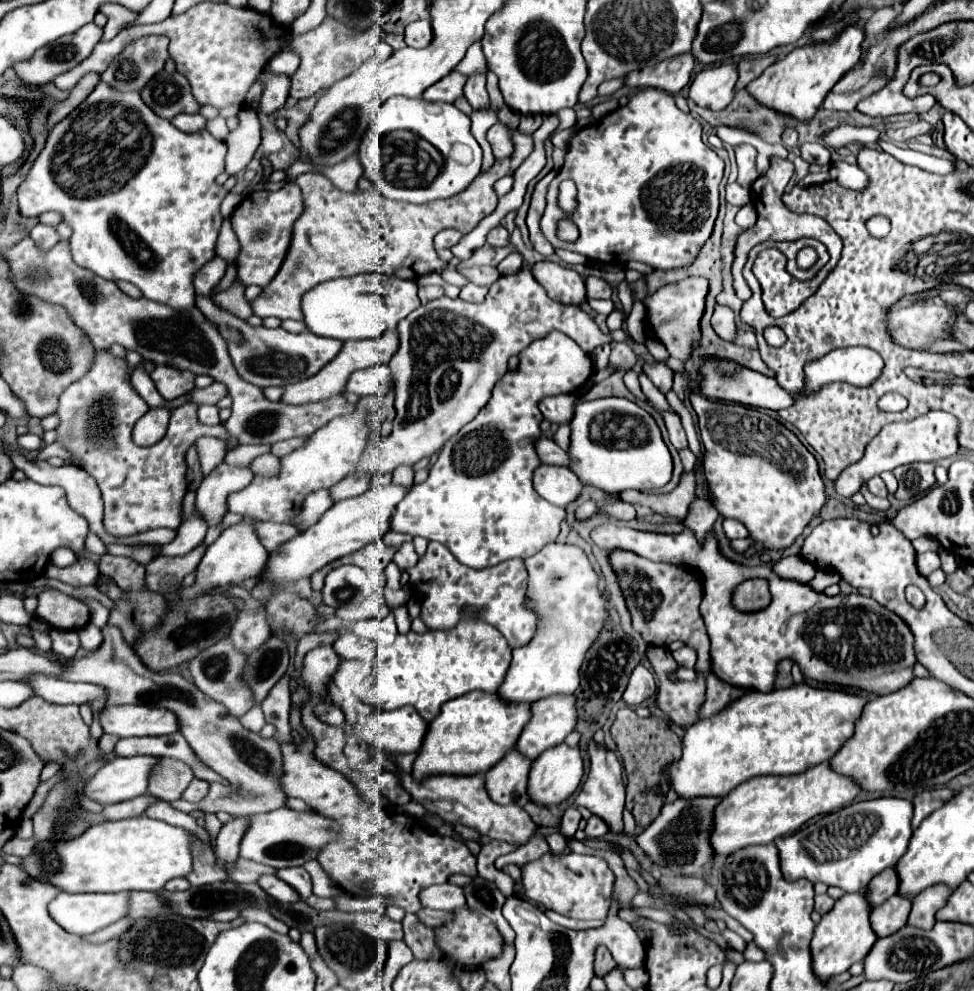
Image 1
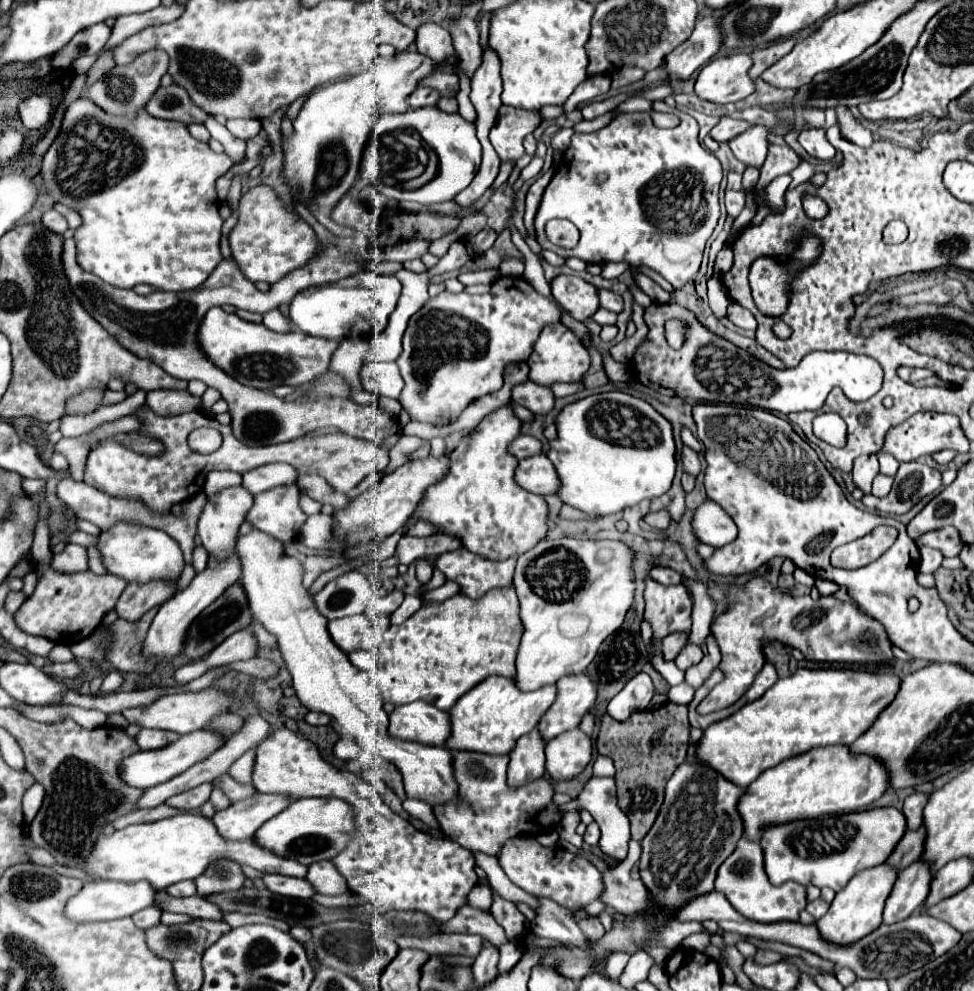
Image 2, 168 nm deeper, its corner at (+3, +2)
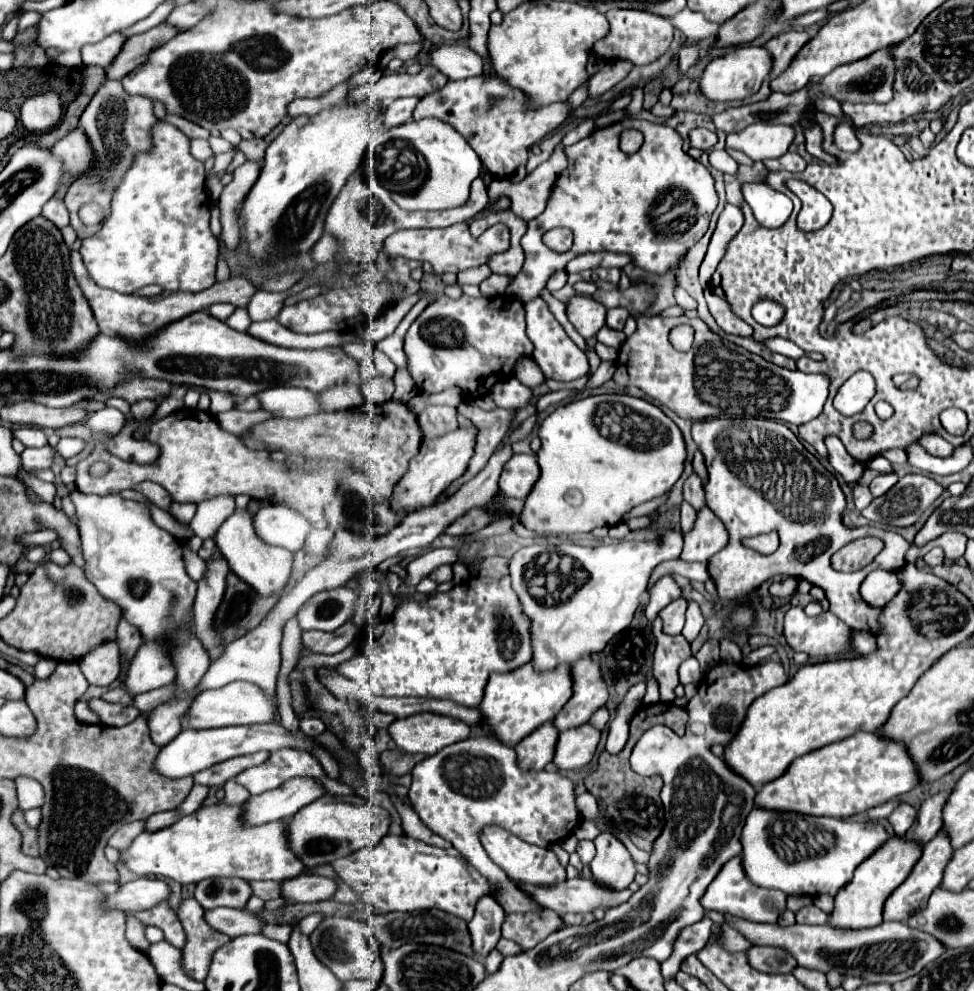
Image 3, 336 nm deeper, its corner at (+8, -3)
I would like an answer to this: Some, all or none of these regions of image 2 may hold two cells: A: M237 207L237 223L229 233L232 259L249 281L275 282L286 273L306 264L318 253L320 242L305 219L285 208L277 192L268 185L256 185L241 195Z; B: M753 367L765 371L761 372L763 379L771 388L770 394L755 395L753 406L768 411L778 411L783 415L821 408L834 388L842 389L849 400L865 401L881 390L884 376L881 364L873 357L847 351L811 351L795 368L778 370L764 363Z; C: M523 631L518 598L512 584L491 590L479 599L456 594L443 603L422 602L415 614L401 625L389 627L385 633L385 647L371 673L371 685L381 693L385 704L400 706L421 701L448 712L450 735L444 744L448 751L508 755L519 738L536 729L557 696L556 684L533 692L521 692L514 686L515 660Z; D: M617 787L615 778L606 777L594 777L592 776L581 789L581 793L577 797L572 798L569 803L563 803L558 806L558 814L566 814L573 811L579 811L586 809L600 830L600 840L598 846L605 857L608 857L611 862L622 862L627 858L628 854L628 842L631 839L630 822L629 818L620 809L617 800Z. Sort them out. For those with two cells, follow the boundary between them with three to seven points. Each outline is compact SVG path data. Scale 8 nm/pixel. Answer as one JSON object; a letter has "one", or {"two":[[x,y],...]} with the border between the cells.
{"A":"one","B":"one","C":{"two":[[513,678],[499,675],[487,676],[465,692],[448,711]]},"D":"one"}

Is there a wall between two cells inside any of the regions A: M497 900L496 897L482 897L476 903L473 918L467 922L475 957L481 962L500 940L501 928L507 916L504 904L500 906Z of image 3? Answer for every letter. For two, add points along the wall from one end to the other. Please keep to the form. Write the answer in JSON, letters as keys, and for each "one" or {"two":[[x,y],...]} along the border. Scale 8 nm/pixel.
{"A":"one"}

